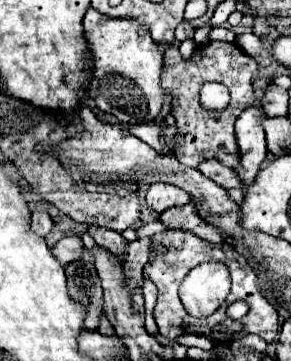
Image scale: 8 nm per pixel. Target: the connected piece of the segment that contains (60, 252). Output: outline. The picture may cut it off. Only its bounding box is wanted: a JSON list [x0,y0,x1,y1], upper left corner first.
[53,237,85,265]

